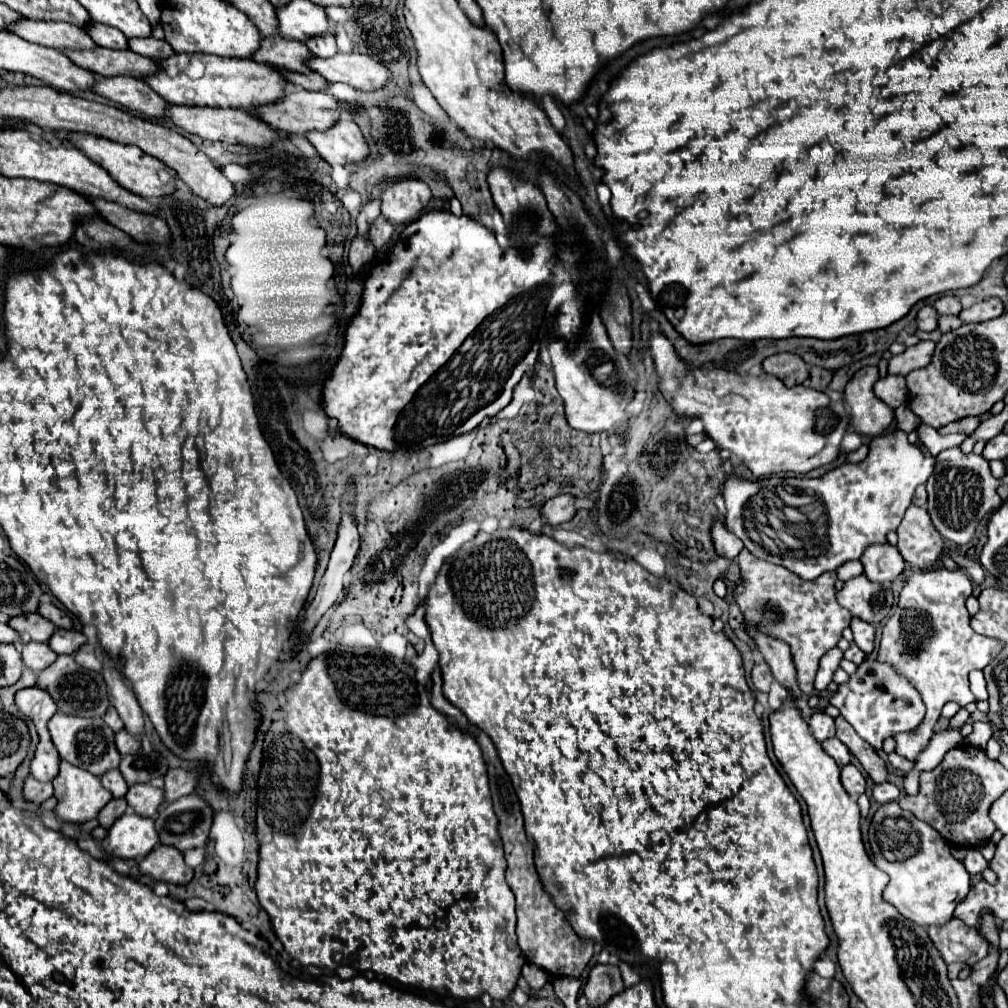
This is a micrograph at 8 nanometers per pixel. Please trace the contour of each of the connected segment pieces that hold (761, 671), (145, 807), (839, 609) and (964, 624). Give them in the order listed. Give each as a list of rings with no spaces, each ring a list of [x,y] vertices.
[[[762,661],[762,663],[758,663],[758,665],[754,665],[754,669],[752,669],[752,683],[754,683],[754,687],[758,689],[758,691],[764,691],[764,693],[768,693],[770,691],[770,685],[772,685],[772,673],[770,673],[770,667]]]
[[[148,783],[146,785],[132,785],[126,793],[126,801],[138,815],[152,817],[152,815],[156,815],[158,807],[164,803],[164,789],[152,787]]]
[[[748,549],[740,551],[738,563],[742,569],[742,583],[736,587],[734,597],[744,613],[744,623],[756,625],[762,633],[778,637],[792,647],[798,687],[802,693],[810,695],[814,691],[814,677],[822,655],[836,647],[844,627],[848,627],[852,619],[852,613],[836,599],[836,573],[828,571],[814,581],[804,581],[780,565],[772,565],[754,557]]]
[[[936,567],[918,571],[906,581],[894,607],[894,615],[882,629],[878,661],[894,665],[904,677],[908,677],[920,691],[926,705],[922,725],[910,733],[896,735],[896,753],[908,761],[914,761],[916,755],[928,745],[944,703],[956,701],[964,707],[976,701],[968,687],[968,673],[974,669],[984,669],[984,665],[988,665],[1002,649],[1000,641],[972,631],[970,615],[964,605],[964,599],[970,597],[970,593],[972,583],[962,569],[948,571],[944,567]]]

